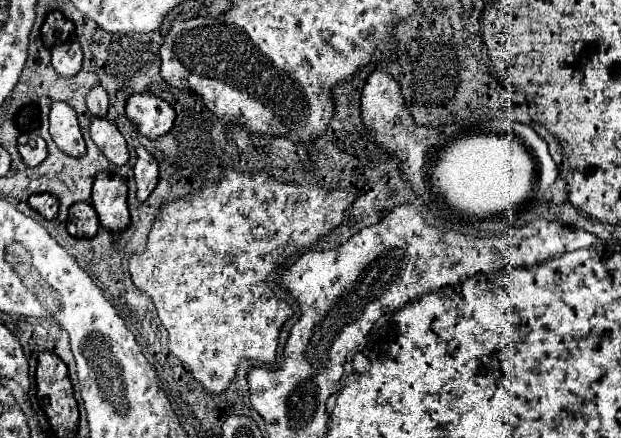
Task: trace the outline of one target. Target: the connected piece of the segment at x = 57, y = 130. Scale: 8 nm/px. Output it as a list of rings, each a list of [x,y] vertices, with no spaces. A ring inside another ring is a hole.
[[[67,103],[51,105],[49,123],[51,123],[51,127],[49,127],[51,137],[63,153],[67,153],[71,157],[81,157],[87,151],[85,139],[81,135],[79,123],[77,123],[77,115]]]

